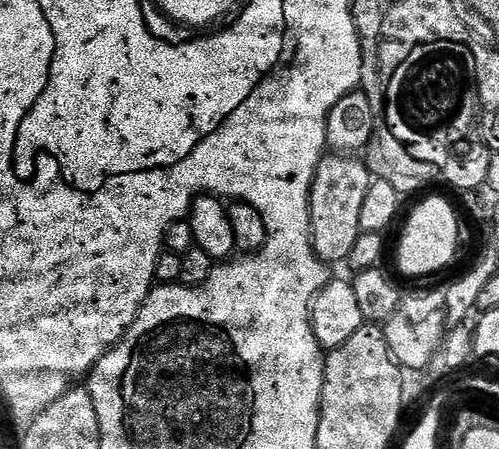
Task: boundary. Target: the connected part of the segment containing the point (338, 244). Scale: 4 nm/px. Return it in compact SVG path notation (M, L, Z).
M331 152L323 156L308 194L311 239L315 255L327 263L345 262L350 256L356 239L362 233L360 210L364 207L364 198L368 195L372 174L370 174L371 166L365 160L357 161L357 159L357 156L343 155L341 152Z

